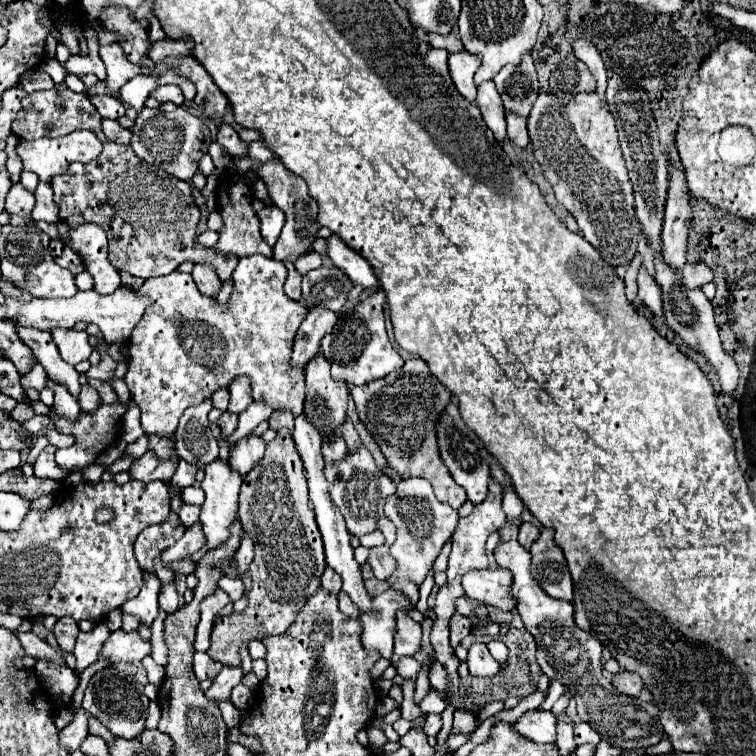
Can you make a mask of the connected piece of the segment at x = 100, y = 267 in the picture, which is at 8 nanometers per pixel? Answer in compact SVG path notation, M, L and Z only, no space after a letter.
M83 224L77 230L71 230L67 246L85 256L83 264L95 280L95 292L111 294L121 286L119 272L107 260L107 236L103 228L95 224Z

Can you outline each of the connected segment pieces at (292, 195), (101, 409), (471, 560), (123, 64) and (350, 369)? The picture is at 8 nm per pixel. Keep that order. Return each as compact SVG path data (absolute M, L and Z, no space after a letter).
M273 160L273 164L265 164L265 168L261 168L261 180L265 182L267 190L269 190L269 198L271 202L281 208L287 216L287 222L283 226L283 232L273 248L273 258L275 260L289 260L295 262L301 254L311 252L311 242L317 238L319 232L319 224L317 224L317 202L309 196L307 192L307 184L303 178L295 176L293 172L289 172L281 160Z
M119 400L115 404L105 404L101 402L97 406L97 412L81 412L79 420L65 420L63 416L55 416L55 428L57 430L69 430L77 442L71 446L71 448L61 448L57 450L55 458L57 458L57 464L63 468L63 470L77 470L77 468L85 468L89 462L93 462L99 454L103 454L115 440L119 440L119 434L121 434L121 426L123 426L123 414L127 412L127 406L121 404Z
M491 478L487 498L485 498L481 504L477 504L469 516L459 518L459 524L457 524L457 528L455 528L455 532L453 532L453 550L451 550L451 556L449 556L447 584L443 584L443 586L439 588L437 602L435 602L435 608L433 608L433 612L435 612L435 622L433 622L433 630L431 630L431 646L433 646L433 650L435 650L435 660L441 662L441 664L447 668L447 672L449 672L449 678L451 678L451 694L453 694L453 700L451 700L451 702L453 702L455 708L477 710L477 712L479 712L481 708L475 706L475 704L471 704L471 702L467 702L465 698L461 698L461 696L459 696L459 690L457 690L457 686L459 686L459 674L457 674L459 658L453 654L453 648L451 648L451 644L449 644L449 620L451 620L449 616L455 614L455 606L453 606L455 600L461 598L461 596L465 594L465 592L463 592L463 586L461 586L463 574L469 572L469 570L475 570L475 568L479 568L479 570L481 570L481 568L487 568L487 564L489 564L487 554L485 554L485 540L487 540L487 536L489 536L491 532L497 532L497 530L505 524L505 512L501 510L501 498L503 498L503 488L501 488L501 484L499 484L497 480Z
M107 44L99 48L99 56L107 68L107 88L111 92L119 92L119 88L137 74L143 74L143 68L137 64L129 64L123 48L119 44Z
M377 292L369 298L365 298L355 308L341 312L331 334L327 334L321 340L321 352L329 360L331 376L335 380L343 380L343 382L355 384L355 386L369 384L373 380L387 376L393 370L399 370L405 364L405 360L393 348L393 344L389 342L389 336L385 332L383 304L385 304L383 292Z

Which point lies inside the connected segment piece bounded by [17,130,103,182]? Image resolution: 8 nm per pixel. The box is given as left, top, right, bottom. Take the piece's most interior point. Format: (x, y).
(45, 157)

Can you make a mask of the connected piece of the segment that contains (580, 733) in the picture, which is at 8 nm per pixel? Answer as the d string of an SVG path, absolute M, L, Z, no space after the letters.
M577 722L575 724L575 742L577 744L585 744L585 742L599 744L601 742L601 736L587 722Z

